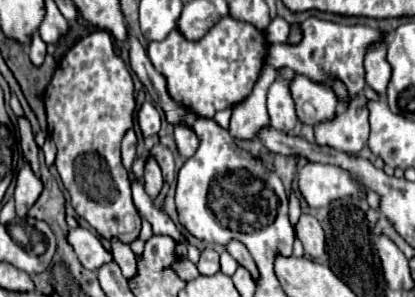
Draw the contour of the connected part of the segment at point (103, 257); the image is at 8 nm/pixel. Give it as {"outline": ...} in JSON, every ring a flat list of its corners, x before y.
{"outline":[[84,227,70,229,68,241,74,247,80,263,90,271,96,271,100,269,100,265,106,265,108,261,112,261,112,253,102,245,102,241,92,231]]}

